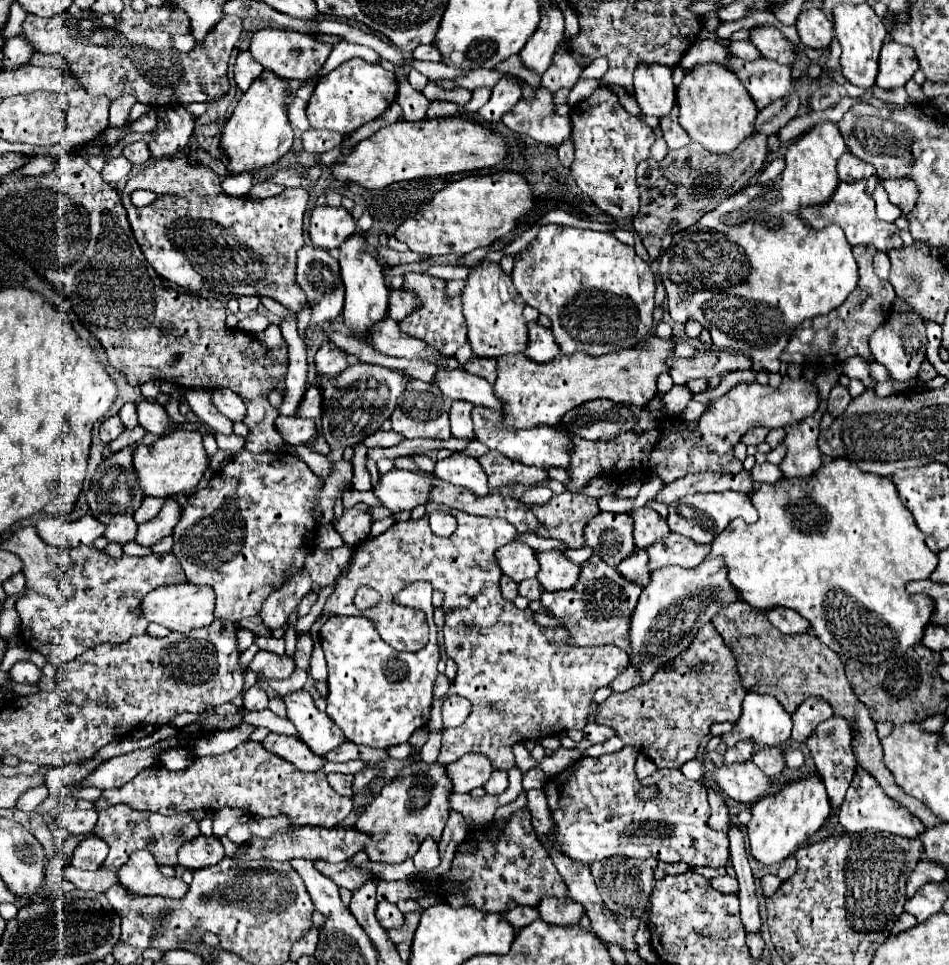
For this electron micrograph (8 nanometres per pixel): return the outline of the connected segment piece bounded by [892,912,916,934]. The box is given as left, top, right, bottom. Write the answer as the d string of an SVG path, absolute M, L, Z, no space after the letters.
M904 912L904 914L900 916L900 920L894 924L894 928L892 928L892 934L898 934L898 932L902 932L902 930L906 930L906 928L912 928L914 924L916 924L916 918L914 918L912 914Z

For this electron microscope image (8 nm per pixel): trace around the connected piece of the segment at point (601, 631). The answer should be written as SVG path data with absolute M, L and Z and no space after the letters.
M592 556L580 574L580 580L570 590L544 592L542 604L554 614L554 618L562 618L564 626L570 630L572 644L576 646L604 646L614 644L626 652L630 652L628 640L628 622L636 608L640 586L628 582L624 576L616 572L616 568L608 566L600 558Z

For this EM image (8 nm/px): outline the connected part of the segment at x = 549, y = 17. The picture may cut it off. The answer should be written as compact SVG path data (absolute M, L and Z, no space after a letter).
M546 6L546 10L542 10L542 22L538 24L534 38L526 42L520 54L526 68L534 70L536 74L544 74L552 62L554 50L562 36L564 36L562 10L558 6Z

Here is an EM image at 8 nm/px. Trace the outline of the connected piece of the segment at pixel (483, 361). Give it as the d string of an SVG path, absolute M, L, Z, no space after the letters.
M472 356L462 368L466 372L470 372L470 374L476 374L476 376L486 378L490 384L496 382L496 360L494 358L478 358L478 356Z

